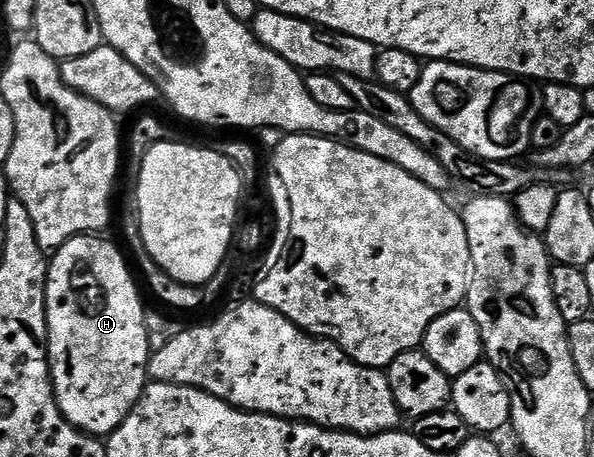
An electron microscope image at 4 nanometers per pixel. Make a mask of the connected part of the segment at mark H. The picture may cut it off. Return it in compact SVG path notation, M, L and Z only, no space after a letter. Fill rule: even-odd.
M98 235L74 236L49 260L47 269L47 361L51 364L51 385L61 414L88 436L106 438L118 430L121 422L142 398L149 377L147 363L151 347L145 326L145 303L127 269L128 257Z

